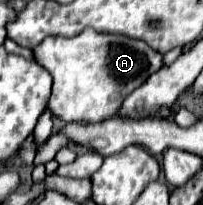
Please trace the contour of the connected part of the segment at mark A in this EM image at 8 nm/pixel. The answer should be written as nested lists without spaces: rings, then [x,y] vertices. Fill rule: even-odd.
[[[92,28],[72,38],[50,36],[34,48],[34,54],[54,80],[48,108],[64,122],[102,122],[114,118],[122,100],[164,66],[164,54],[154,52],[146,42],[94,32]]]

